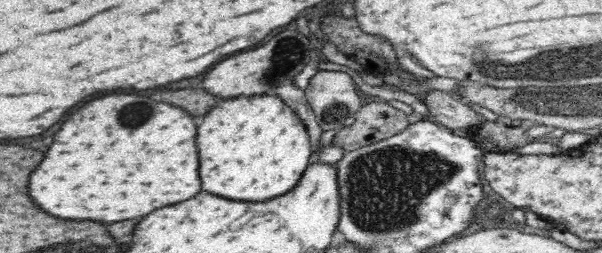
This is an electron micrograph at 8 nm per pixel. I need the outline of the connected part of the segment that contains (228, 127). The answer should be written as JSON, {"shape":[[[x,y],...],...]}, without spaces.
{"shape":[[[267,94],[217,103],[199,125],[197,149],[203,189],[239,201],[267,201],[291,191],[312,153],[306,125],[297,112]]]}

